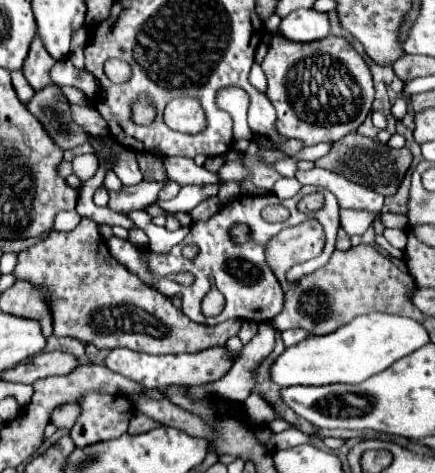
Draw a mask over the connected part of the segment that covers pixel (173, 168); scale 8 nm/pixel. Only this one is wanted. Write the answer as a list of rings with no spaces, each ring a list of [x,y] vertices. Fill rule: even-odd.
[[[183,156],[166,157],[163,160],[167,176],[178,184],[219,184],[219,176],[207,168],[195,166],[193,160]]]

